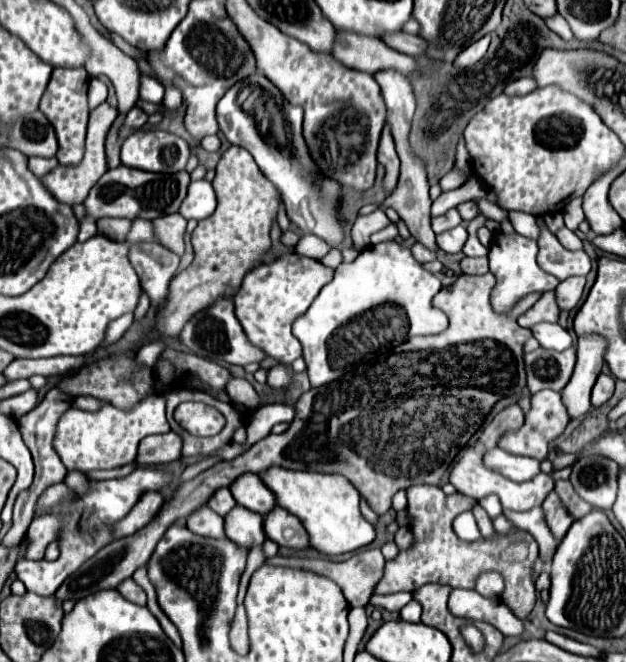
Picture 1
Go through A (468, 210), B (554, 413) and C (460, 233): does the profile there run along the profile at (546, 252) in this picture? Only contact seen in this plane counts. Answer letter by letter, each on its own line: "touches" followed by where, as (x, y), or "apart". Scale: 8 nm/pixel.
A: apart
B: apart
C: apart

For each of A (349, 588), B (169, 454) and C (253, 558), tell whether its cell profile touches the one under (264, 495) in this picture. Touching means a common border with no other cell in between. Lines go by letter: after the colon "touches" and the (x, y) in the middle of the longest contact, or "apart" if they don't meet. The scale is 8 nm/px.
A: apart
B: apart
C: apart

